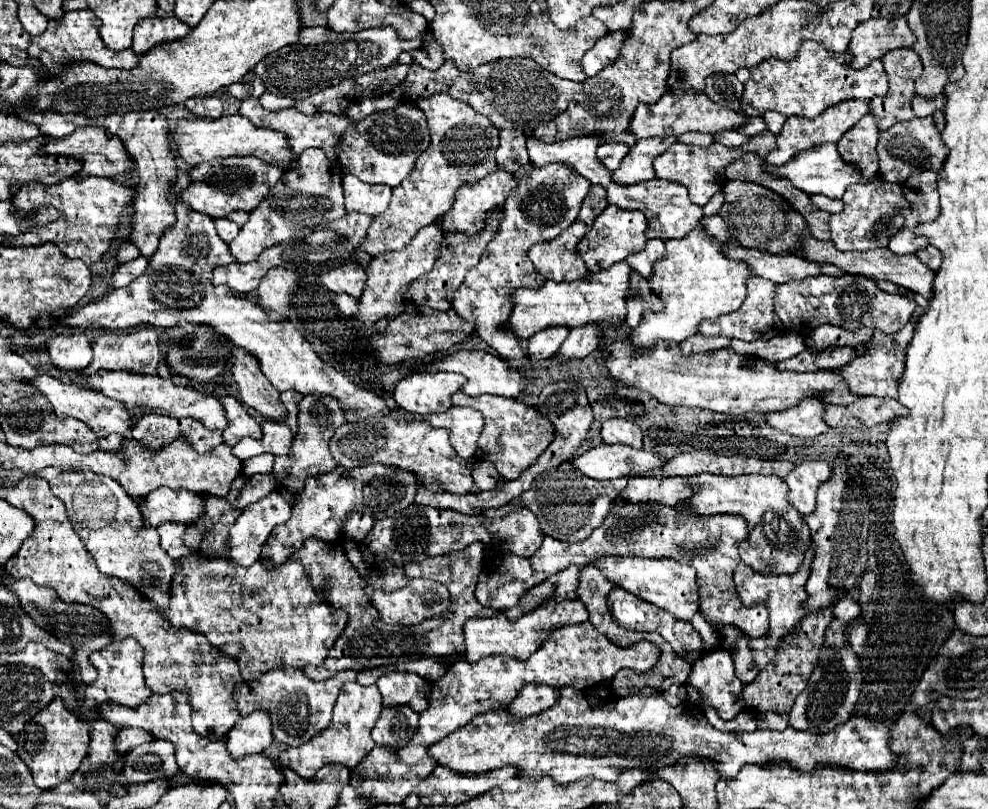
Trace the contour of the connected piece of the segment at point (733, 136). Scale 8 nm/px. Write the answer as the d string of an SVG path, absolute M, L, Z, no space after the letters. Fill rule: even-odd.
M721 131L721 133L715 133L713 139L723 143L725 147L741 147L741 143L745 143L749 137L747 135L739 135L737 131Z

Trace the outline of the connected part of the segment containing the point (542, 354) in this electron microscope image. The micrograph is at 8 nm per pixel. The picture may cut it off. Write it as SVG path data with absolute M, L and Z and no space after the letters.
M565 325L537 331L529 339L529 355L533 359L545 359L545 357L555 355L557 349L561 347L561 343L567 339L567 335L569 335L569 327L565 327Z

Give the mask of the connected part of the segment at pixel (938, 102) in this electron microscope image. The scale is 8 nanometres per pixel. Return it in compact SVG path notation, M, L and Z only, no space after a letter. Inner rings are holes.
M943 95L941 97L935 97L935 99L921 99L921 97L913 97L911 105L913 105L913 113L917 117L927 117L931 115L935 109L943 109Z

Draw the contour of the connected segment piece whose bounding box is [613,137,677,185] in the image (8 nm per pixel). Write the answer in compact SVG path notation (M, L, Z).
M653 137L653 139L639 139L631 151L621 161L621 167L613 171L613 179L617 183L633 185L639 181L653 179L653 159L661 155L669 145L677 143L675 137Z

